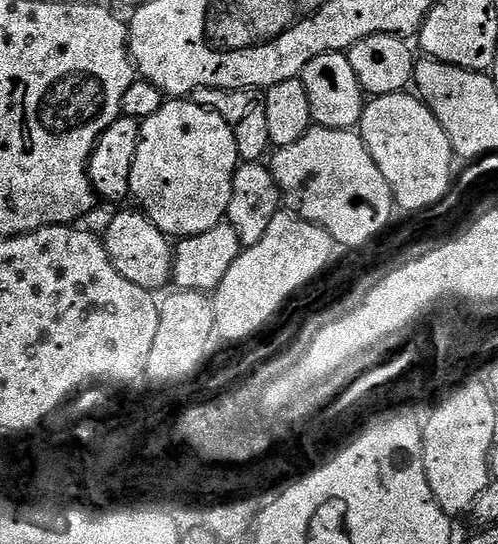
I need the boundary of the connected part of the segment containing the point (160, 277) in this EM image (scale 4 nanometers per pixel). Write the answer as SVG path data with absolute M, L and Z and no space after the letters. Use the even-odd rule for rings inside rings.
M127 207L119 209L117 219L113 219L109 231L101 234L101 240L107 249L109 259L113 267L117 267L117 271L121 271L125 279L129 279L129 283L137 283L137 287L148 291L163 288L166 290L172 284L171 268L175 258L172 238L160 231L147 218L146 213L136 211L134 208L133 210L125 208Z

